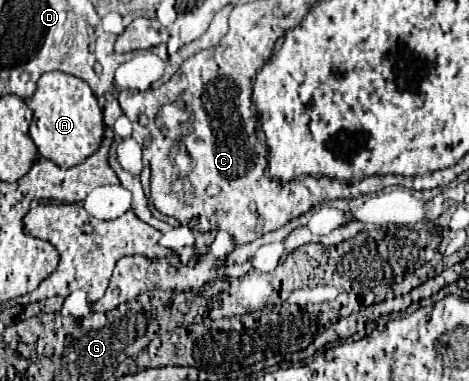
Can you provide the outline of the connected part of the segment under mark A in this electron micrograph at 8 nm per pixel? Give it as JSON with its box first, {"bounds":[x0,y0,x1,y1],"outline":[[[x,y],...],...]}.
{"bounds":[27,71,103,169],"outline":[[[51,71],[43,73],[37,81],[37,91],[27,101],[33,111],[29,137],[37,145],[41,157],[53,161],[61,169],[69,169],[85,161],[93,151],[99,149],[103,139],[103,111],[89,85],[73,75]]]}

